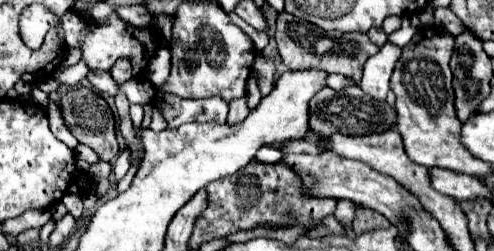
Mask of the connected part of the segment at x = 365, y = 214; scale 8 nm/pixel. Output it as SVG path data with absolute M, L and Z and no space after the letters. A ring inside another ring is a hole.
M357 208L357 214L355 214L355 220L353 220L353 230L355 234L361 234L361 232L369 232L373 228L387 228L391 226L389 220L385 220L385 216L381 216L379 212L373 212L369 208Z

